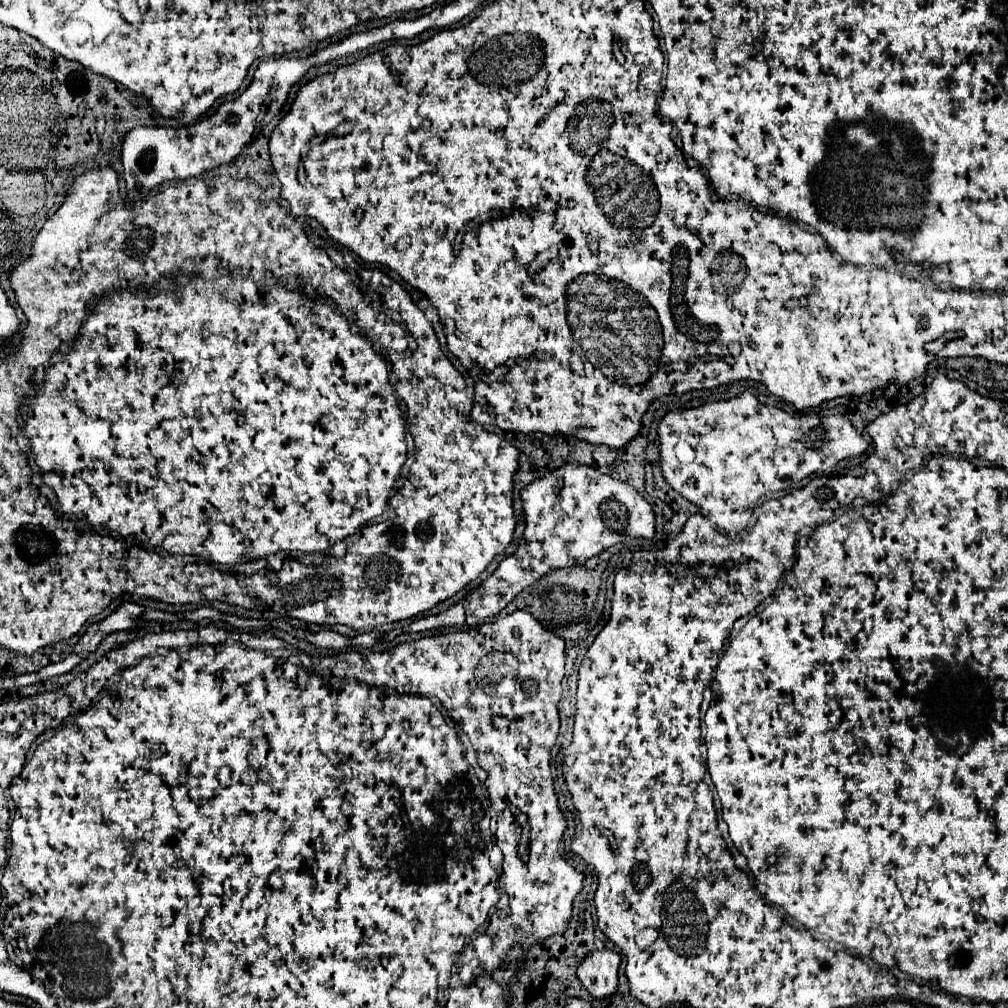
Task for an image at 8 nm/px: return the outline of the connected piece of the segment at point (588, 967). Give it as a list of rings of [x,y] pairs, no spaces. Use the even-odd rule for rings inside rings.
[[[610,949],[592,951],[578,967],[578,979],[594,999],[606,999],[618,987],[620,955]]]

